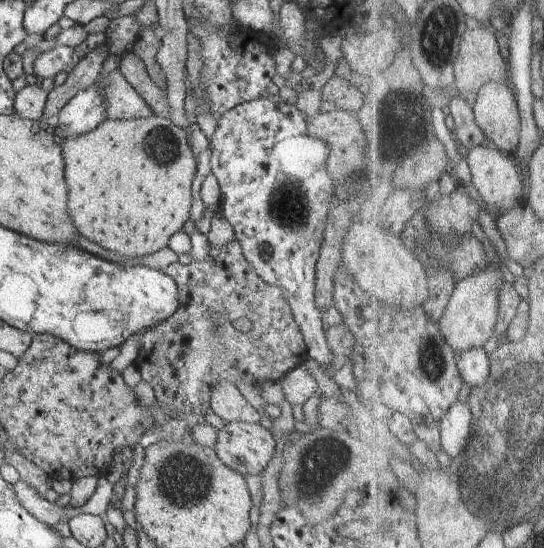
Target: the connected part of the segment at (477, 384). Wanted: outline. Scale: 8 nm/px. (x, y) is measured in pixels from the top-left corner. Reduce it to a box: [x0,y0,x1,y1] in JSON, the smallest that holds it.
[459,349,492,389]

